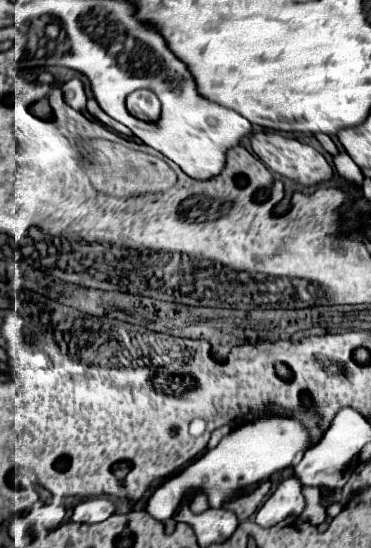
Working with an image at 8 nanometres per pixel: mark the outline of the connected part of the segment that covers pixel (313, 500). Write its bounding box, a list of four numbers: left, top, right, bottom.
[301,488,325,526]

